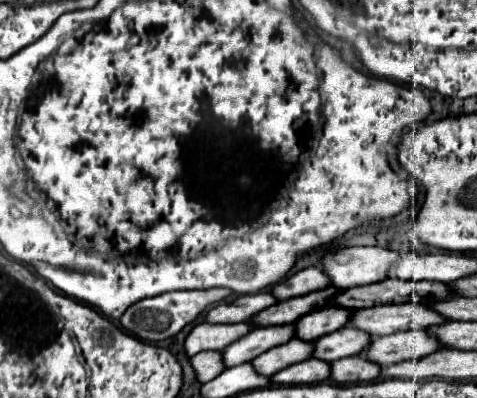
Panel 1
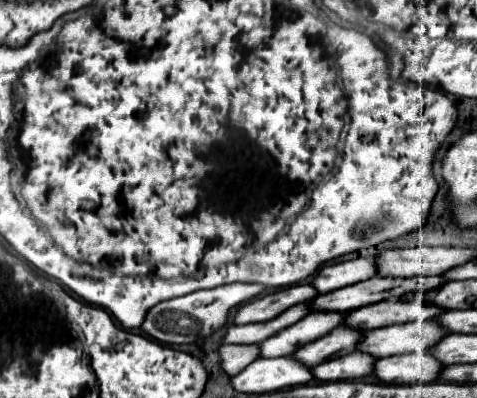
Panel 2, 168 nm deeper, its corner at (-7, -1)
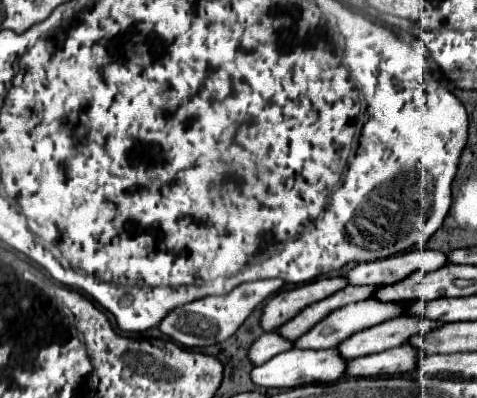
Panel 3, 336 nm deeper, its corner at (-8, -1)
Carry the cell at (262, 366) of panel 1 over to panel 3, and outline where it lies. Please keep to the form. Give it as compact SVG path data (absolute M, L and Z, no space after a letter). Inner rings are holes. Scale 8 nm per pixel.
M398 317L348 337L344 343L340 343L338 349L346 359L364 357L392 347L400 347L404 345L404 339L408 339L408 335L416 335L416 331L424 335L424 331L432 331L432 327L440 327L440 323L436 323L434 319Z

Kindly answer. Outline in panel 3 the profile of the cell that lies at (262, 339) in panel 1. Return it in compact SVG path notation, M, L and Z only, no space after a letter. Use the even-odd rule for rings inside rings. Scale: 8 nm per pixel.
M380 299L352 303L330 313L324 321L320 321L294 343L298 349L330 349L356 331L364 331L376 323L400 317L404 307L408 307L408 303L380 303Z

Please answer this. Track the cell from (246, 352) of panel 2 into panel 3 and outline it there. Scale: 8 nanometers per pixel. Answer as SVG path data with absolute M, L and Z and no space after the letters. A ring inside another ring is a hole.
M264 333L260 339L256 339L252 343L248 357L250 357L252 363L262 365L268 359L272 359L274 355L288 351L292 347L294 347L294 341L288 341L288 339L284 339L282 335L276 335L276 333Z

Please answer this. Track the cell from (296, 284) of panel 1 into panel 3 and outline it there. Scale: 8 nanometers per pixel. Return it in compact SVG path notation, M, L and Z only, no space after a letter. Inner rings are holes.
M414 249L394 257L360 263L348 271L346 277L350 285L392 285L416 271L430 273L444 265L448 265L446 253L432 249Z

